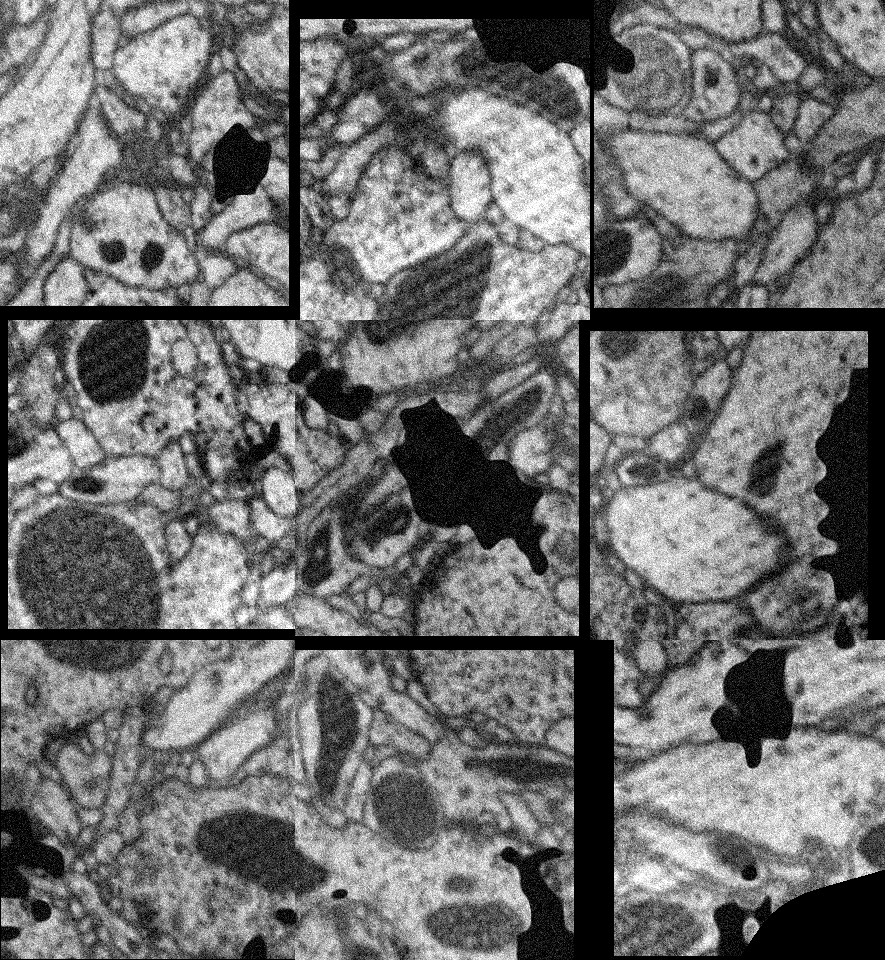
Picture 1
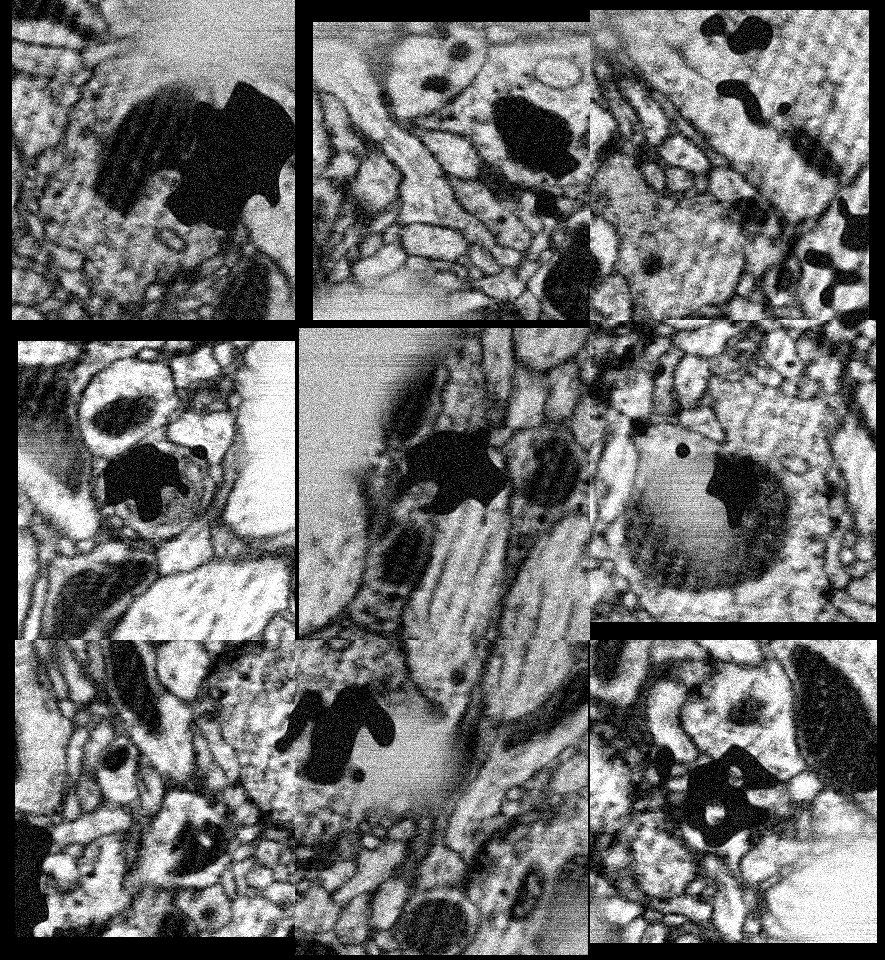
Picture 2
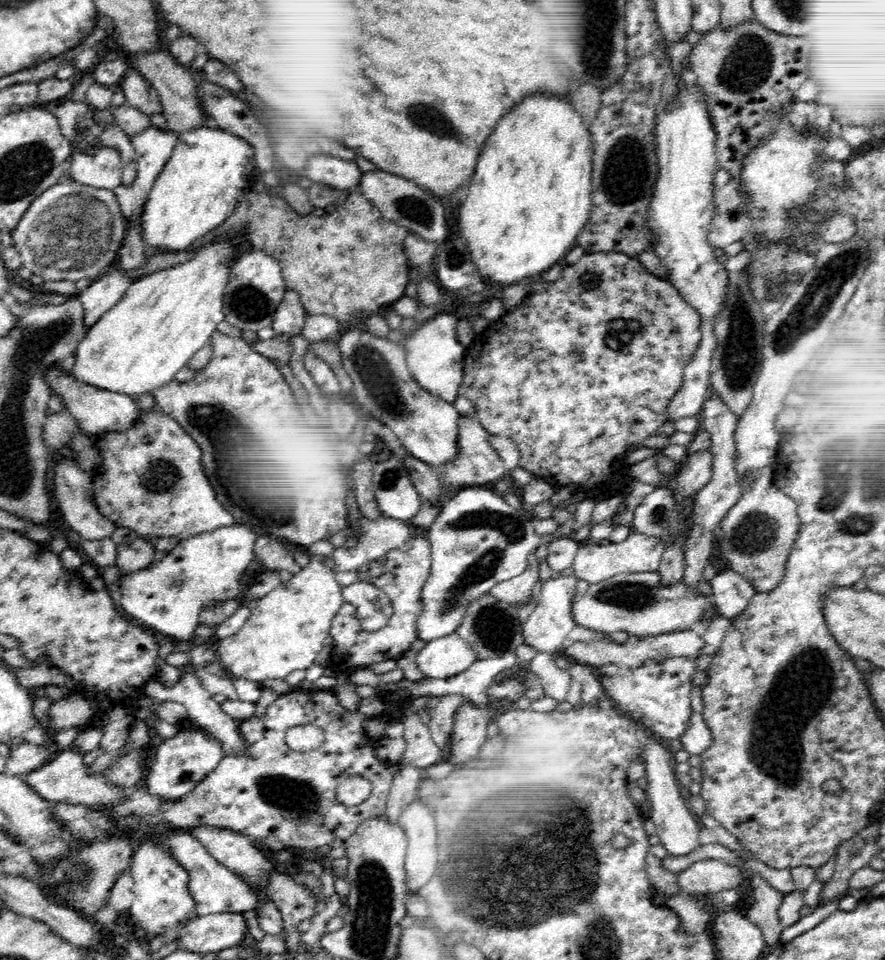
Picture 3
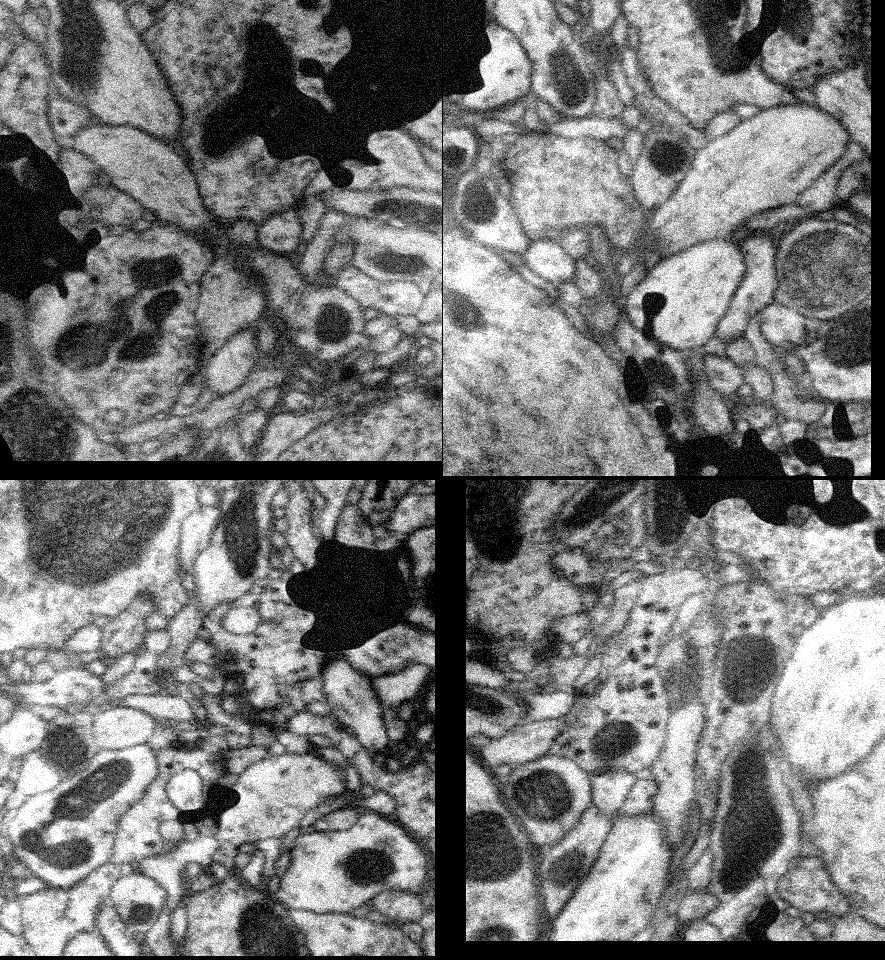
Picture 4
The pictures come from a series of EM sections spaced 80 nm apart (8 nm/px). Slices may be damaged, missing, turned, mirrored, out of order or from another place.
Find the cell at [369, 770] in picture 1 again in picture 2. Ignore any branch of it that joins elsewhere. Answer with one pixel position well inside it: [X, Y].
[123, 22]

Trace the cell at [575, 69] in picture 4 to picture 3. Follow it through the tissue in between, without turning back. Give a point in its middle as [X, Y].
[427, 427]

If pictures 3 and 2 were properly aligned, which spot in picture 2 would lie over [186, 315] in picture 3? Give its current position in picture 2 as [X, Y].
[253, 595]

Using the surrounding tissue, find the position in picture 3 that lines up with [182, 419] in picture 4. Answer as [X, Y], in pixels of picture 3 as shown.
[783, 392]

